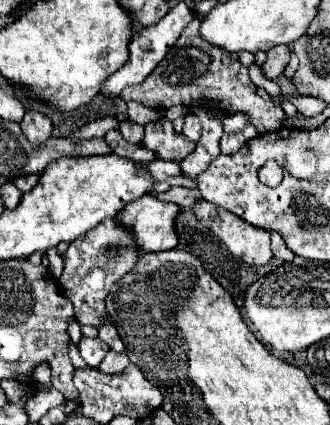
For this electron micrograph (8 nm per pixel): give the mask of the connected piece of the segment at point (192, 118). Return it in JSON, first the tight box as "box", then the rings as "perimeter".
{"box":[182,114,202,142],"perimeter":[[[188,114],[188,116],[184,118],[182,134],[184,134],[188,140],[196,142],[196,140],[200,140],[200,132],[202,132],[202,122],[198,120],[196,114]]]}

